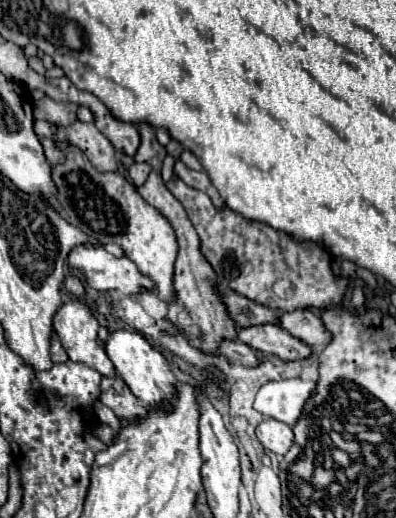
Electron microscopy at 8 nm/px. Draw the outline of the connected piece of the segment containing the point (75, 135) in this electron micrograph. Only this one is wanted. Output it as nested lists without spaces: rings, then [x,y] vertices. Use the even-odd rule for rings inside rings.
[[[36,120],[34,131],[38,136],[54,141],[68,140],[68,142],[72,142],[86,154],[86,158],[100,172],[110,172],[110,170],[114,172],[116,170],[116,150],[94,124],[74,122],[68,128],[60,128],[48,121]]]

